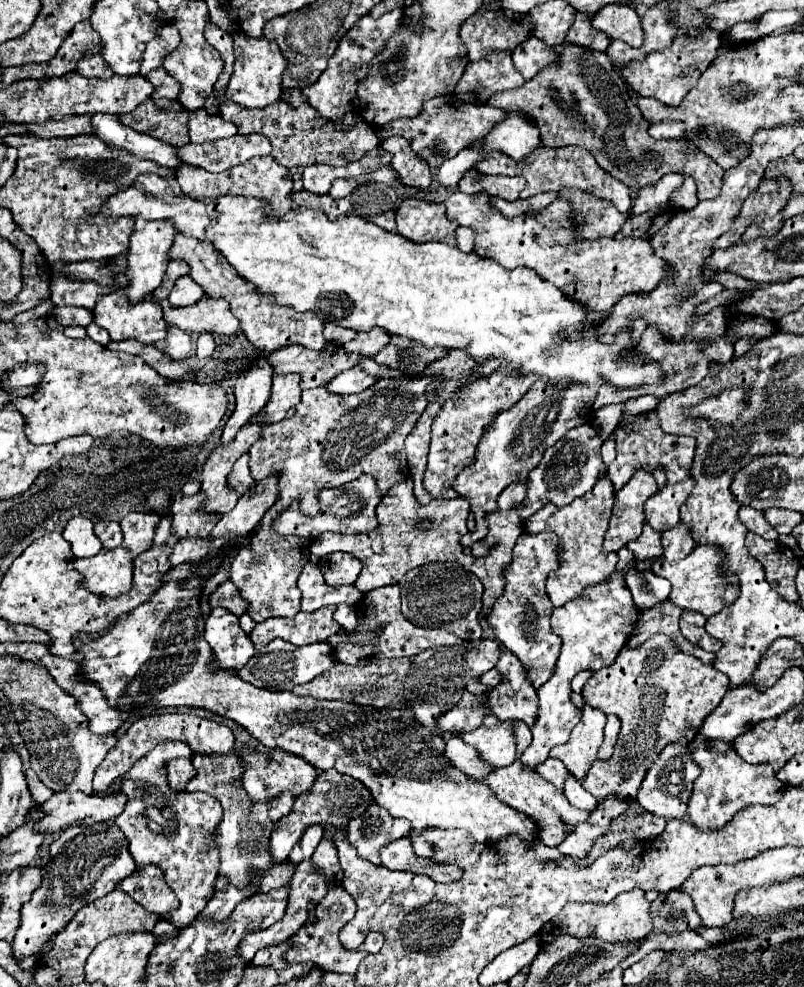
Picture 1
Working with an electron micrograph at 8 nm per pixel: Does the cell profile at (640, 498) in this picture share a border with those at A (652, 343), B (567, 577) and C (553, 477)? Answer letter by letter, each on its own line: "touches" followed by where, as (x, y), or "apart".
A: apart
B: touches (607, 527)
C: apart

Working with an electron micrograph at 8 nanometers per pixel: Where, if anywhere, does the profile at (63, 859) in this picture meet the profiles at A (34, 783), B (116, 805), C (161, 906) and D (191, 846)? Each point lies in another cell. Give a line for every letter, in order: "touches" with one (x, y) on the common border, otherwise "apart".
A: apart
B: touches (82, 820)
C: touches (128, 876)
D: touches (128, 843)

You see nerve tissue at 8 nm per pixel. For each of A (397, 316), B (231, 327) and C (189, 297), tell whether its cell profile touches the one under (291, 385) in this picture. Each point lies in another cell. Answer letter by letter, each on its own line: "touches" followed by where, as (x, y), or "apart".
A: apart
B: apart
C: apart

